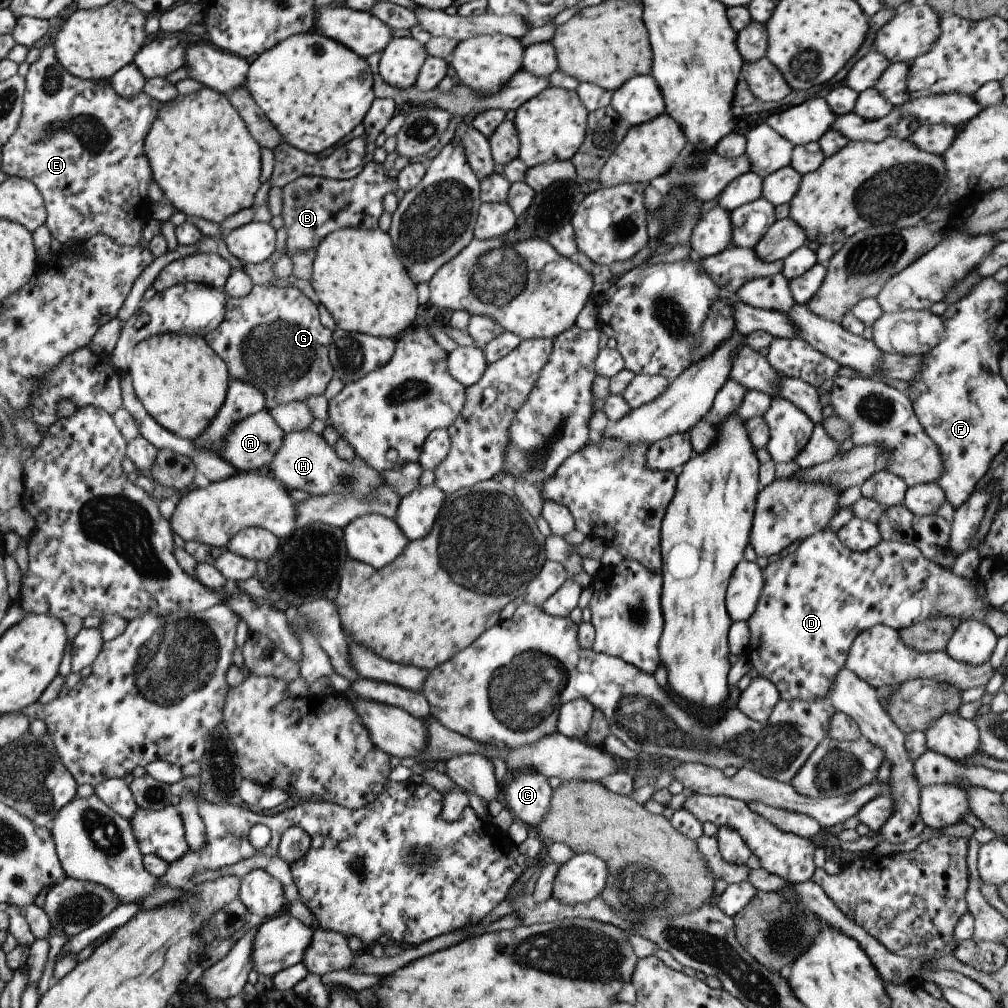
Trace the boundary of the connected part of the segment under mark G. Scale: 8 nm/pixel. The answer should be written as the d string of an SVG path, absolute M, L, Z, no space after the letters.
M265 283L253 285L243 298L226 297L223 320L210 332L204 341L225 363L230 381L241 381L254 386L264 396L264 408L293 401L306 401L309 397L323 394L327 382L332 378L328 359L331 331L321 325L316 305L296 287L277 287Z

